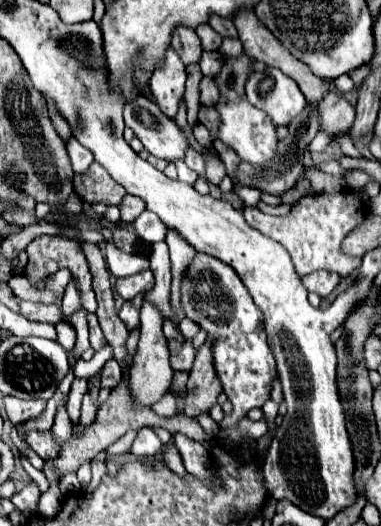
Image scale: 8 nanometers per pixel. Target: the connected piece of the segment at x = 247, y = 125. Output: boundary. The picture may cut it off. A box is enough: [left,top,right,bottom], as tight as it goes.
[216,55,278,167]

